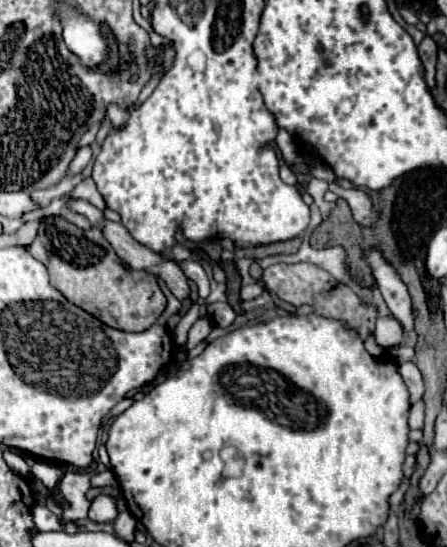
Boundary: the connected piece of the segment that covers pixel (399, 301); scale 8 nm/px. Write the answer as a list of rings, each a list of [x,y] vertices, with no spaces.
[[[370,249],[368,253],[368,263],[374,271],[378,289],[386,301],[386,305],[390,307],[392,315],[404,325],[406,333],[408,333],[408,341],[406,345],[414,345],[416,343],[416,333],[414,333],[414,315],[412,315],[412,305],[410,305],[410,295],[406,285],[400,281],[400,277],[394,273],[394,269],[382,259],[382,253],[378,249]]]

